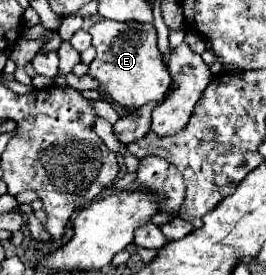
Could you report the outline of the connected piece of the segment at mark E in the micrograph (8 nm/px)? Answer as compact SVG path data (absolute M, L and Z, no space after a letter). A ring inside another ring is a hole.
M99 20L89 28L93 38L93 46L97 50L95 60L89 64L89 76L101 82L101 90L109 94L109 98L123 108L139 108L145 102L161 102L171 86L171 76L165 70L165 60L157 50L157 30L153 24L145 26L141 22L115 22L115 20Z

